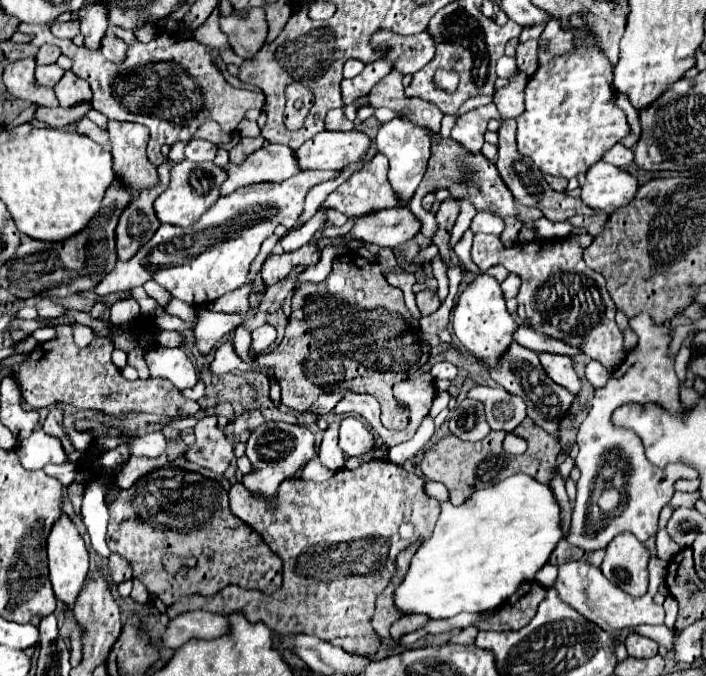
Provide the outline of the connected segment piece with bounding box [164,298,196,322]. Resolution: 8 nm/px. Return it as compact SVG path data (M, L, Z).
M170 298L170 300L168 300L168 304L164 306L164 310L166 310L168 314L174 314L174 316L178 316L178 318L186 320L186 322L188 322L188 320L196 320L192 306L188 306L186 302L176 300L176 298Z

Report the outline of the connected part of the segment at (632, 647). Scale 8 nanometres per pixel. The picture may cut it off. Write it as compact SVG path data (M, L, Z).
M630 634L624 644L632 658L652 658L658 654L658 644L650 638L644 638L638 634Z

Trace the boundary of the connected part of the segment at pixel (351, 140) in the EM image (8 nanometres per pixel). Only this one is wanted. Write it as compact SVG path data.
M324 130L304 142L296 150L296 158L302 170L342 170L348 164L362 160L370 146L370 136L360 130Z

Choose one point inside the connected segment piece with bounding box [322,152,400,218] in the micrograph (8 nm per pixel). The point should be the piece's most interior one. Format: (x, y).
(368, 189)

